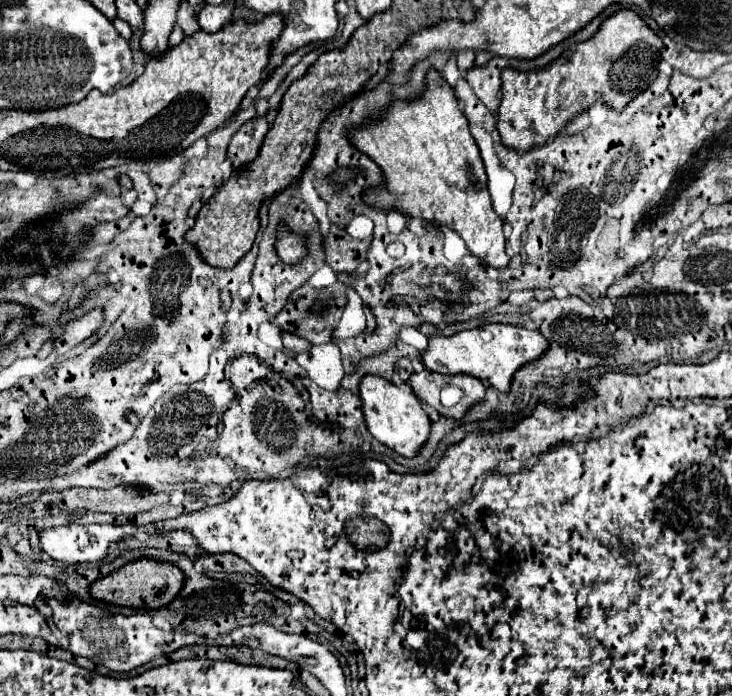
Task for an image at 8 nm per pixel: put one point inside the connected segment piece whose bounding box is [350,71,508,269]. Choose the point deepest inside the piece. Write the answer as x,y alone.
433,169

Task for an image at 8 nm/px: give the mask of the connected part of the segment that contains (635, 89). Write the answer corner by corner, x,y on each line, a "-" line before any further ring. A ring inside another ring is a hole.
622,9
608,17
592,39
576,43
546,69
530,73
504,69
502,103
498,109
502,145
520,153
546,145
550,137
556,137
572,117
592,107
596,99
620,113
658,77
660,53
660,37
634,11

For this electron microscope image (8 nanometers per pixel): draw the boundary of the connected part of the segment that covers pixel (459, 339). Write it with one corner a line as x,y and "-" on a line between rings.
492,323
484,329
460,331
452,337
430,337
428,349
422,353
422,363
426,365
428,371
442,375
468,373
472,377
478,377
480,381
486,381
486,385
490,387
508,393
514,373
522,369
526,363
540,359
546,351
548,351
548,339
544,339
540,331
528,331
524,327

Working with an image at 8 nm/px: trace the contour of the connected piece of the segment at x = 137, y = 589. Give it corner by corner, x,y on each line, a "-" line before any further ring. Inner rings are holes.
142,557
134,563
128,563
126,567
110,573
108,577
96,579
90,585
90,595
98,601
110,603
110,605
122,605
122,607
136,607
136,609
160,609
168,605
178,591
184,585
184,573
170,563
150,561
148,557

